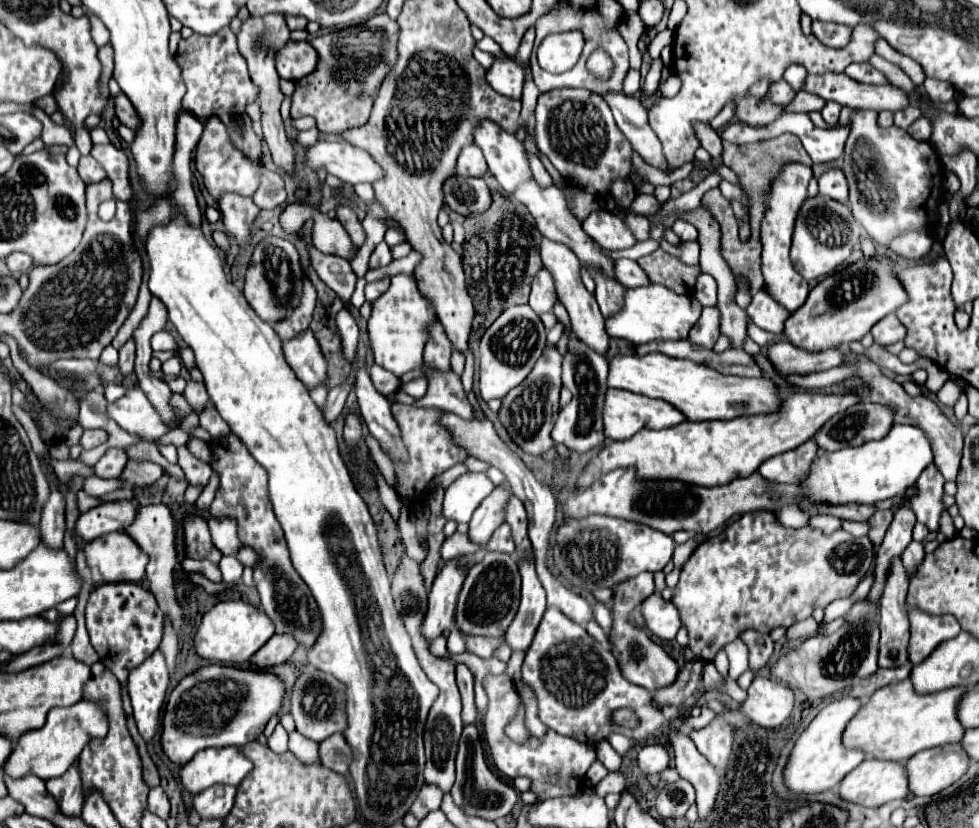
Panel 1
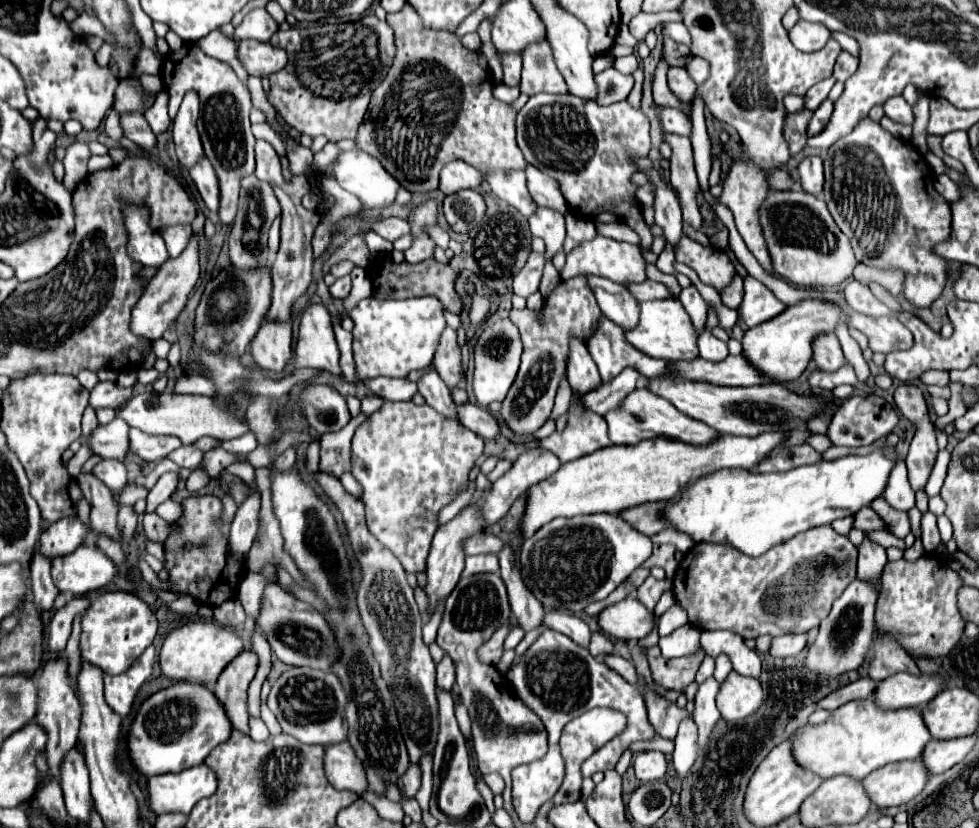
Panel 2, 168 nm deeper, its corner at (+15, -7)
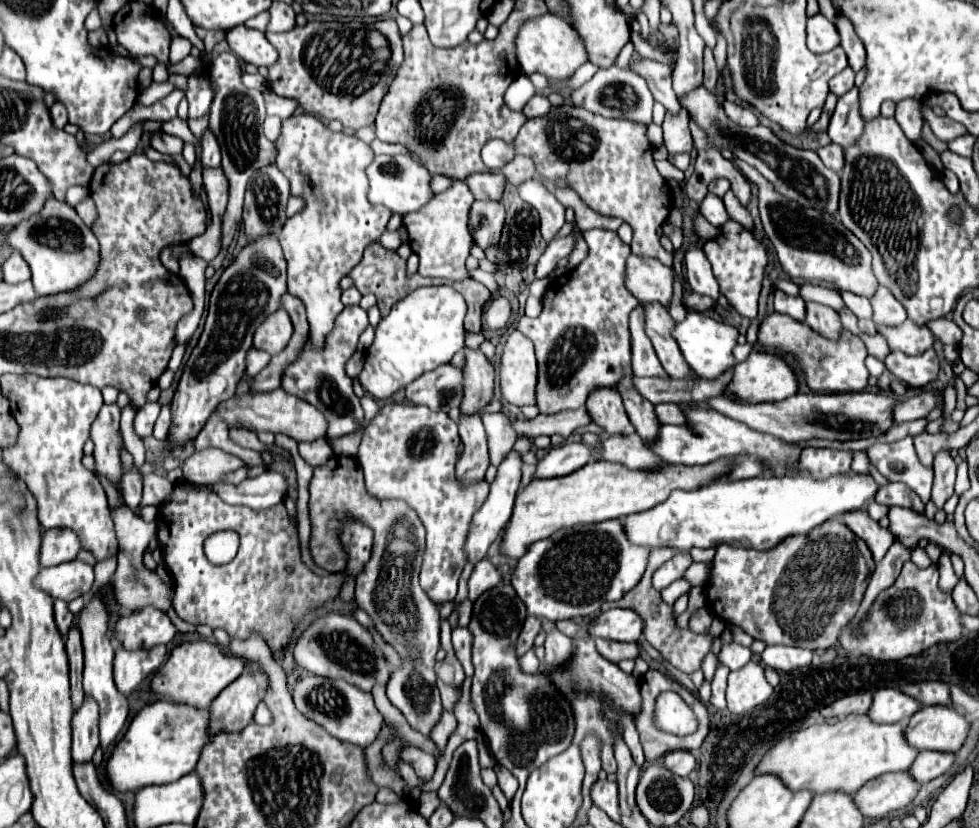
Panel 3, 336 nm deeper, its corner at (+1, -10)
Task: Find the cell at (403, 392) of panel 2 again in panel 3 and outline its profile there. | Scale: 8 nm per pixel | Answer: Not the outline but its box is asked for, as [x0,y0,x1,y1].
[406,364,462,412]

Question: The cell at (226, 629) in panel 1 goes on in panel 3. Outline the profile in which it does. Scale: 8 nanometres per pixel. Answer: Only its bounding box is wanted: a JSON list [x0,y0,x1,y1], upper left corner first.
[152,640,246,708]

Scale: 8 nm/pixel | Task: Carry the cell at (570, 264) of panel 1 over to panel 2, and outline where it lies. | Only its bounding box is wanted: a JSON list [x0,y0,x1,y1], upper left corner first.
[568,341,602,395]

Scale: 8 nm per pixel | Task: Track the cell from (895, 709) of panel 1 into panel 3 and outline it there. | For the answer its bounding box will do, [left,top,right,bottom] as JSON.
[756,714,918,794]

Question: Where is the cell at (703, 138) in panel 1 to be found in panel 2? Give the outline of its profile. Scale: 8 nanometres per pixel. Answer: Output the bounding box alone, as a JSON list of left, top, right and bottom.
[658,105,692,137]

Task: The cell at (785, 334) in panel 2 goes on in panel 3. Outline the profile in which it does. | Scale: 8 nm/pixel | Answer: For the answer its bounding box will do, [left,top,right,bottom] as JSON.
[726,350,798,400]

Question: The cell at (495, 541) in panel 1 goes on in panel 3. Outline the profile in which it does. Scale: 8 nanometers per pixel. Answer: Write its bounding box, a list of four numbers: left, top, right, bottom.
[468,558,502,600]

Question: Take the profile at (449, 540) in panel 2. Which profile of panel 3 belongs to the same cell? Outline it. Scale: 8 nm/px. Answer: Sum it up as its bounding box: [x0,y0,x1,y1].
[464,450,522,564]

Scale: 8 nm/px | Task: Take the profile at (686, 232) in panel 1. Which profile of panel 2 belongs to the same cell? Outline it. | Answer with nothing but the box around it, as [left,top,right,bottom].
[676,235,736,293]

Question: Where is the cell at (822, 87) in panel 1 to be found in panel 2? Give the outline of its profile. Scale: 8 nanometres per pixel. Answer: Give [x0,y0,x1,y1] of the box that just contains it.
[884,97,914,125]

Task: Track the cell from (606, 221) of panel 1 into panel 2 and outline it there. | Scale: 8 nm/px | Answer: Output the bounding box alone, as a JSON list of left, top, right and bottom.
[560,235,646,285]

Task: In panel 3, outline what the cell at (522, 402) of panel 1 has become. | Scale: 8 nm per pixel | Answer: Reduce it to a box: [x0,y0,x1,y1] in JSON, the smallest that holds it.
[518,228,640,414]

